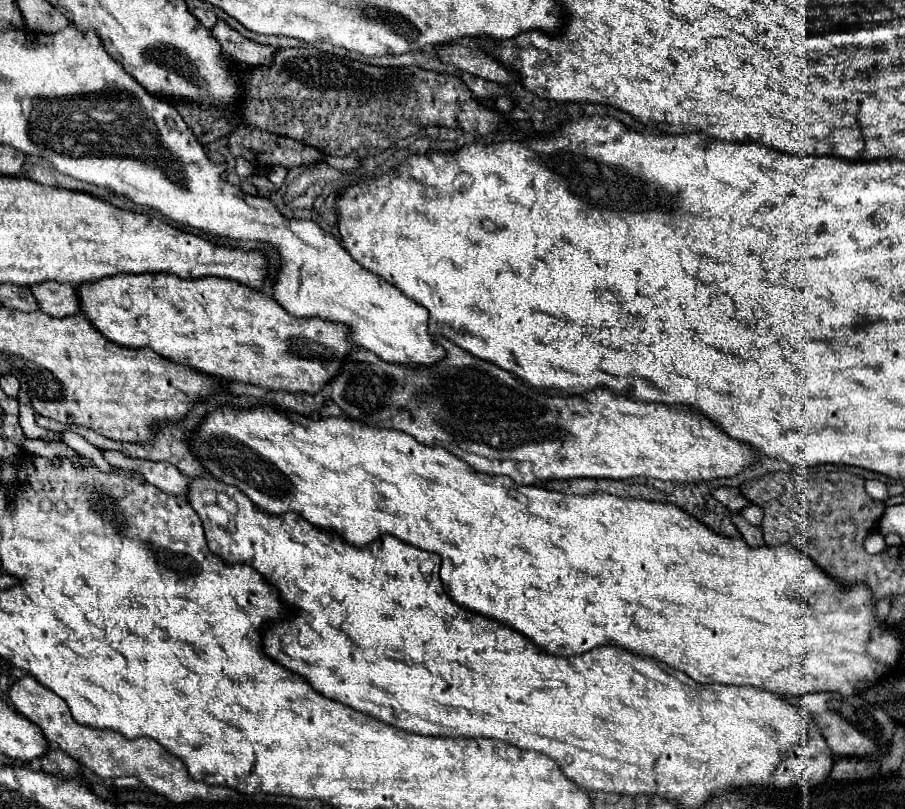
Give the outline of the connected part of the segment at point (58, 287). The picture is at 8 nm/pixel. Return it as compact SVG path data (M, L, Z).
M44 282L44 284L34 284L30 288L36 300L40 302L40 310L48 312L54 318L64 318L68 314L80 312L78 290L72 284Z

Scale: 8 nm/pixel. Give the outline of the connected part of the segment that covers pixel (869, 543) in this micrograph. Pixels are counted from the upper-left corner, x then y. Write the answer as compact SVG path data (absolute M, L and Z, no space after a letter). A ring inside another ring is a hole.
M876 532L868 534L866 540L864 540L864 548L866 548L866 552L870 552L870 554L873 555L880 554L880 552L886 550L887 547L884 536L882 536L882 534L876 534Z

